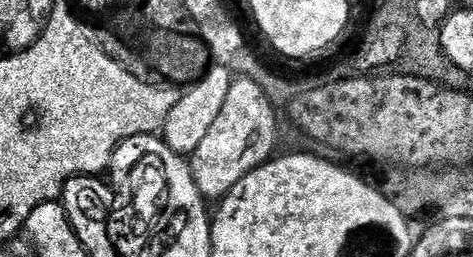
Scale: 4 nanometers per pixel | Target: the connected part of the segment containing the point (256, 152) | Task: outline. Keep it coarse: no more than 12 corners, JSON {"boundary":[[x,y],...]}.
{"boundary":[[256,82],[192,153],[200,194],[218,202],[275,155],[278,120]]}

